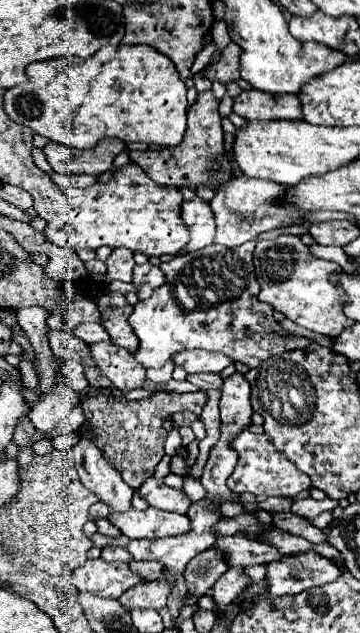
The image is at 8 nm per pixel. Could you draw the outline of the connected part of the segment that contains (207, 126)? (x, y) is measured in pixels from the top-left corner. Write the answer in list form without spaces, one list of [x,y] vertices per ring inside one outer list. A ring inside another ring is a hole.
[[[212,89],[198,93],[194,105],[188,107],[188,129],[184,133],[184,139],[178,147],[170,149],[146,149],[146,151],[130,151],[130,159],[136,161],[156,183],[160,185],[174,185],[174,187],[190,187],[196,189],[196,185],[204,183],[212,189],[220,187],[222,183],[232,179],[232,165],[224,151],[224,131],[220,125],[220,113],[218,113],[218,99],[214,99]]]

